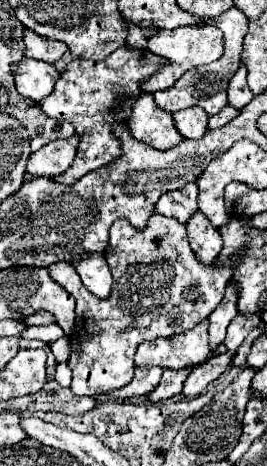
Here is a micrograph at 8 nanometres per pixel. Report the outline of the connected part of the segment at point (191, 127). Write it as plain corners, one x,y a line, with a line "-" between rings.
187,108
173,114
173,122
179,134
183,138
193,138
193,140
203,138
203,134
207,132
207,120
209,116
199,108

